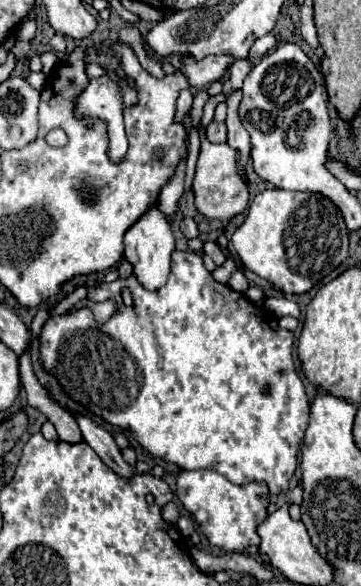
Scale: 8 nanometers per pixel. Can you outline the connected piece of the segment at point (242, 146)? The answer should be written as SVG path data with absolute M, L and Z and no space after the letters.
M235 89L229 93L229 97L227 97L227 121L225 123L229 129L227 143L241 153L241 165L247 165L251 143L249 143L249 133L239 119L239 101L241 99L243 99L241 89Z

